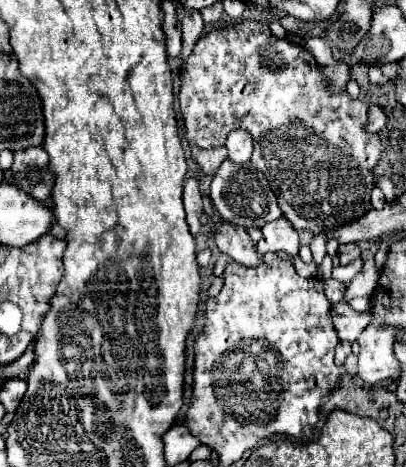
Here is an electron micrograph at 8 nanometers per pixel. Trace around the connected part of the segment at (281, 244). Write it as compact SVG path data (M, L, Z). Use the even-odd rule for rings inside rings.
M280 217L278 221L272 221L262 227L262 239L256 245L258 245L260 255L268 251L286 251L288 255L296 257L300 239L290 222Z

